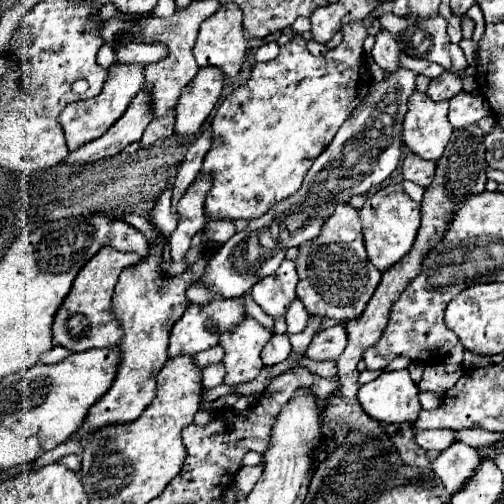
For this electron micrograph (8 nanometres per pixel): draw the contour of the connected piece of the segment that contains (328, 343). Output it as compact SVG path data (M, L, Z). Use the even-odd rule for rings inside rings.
M342 324L330 326L318 334L314 334L306 358L310 360L336 360L346 348L346 330Z

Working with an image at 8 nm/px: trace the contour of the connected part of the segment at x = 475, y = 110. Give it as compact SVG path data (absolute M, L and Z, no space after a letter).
M460 92L450 100L450 114L448 120L454 128L464 128L470 124L476 124L480 118L484 118L490 112L488 102L480 94L466 94Z

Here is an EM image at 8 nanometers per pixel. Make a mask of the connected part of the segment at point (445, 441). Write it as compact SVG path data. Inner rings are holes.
M416 430L414 440L424 450L444 450L454 442L454 432L450 432L450 430Z

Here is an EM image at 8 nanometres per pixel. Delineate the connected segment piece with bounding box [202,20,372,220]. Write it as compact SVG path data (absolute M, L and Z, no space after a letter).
M356 20L344 24L342 34L344 40L340 46L322 56L312 56L306 48L306 40L296 34L288 44L280 46L280 54L274 60L256 64L252 78L226 96L212 120L212 148L202 164L202 174L212 176L212 190L206 196L206 218L252 220L300 188L304 172L308 172L312 160L332 144L338 128L360 100L364 100L372 84L362 48L364 38L368 36L364 22Z

